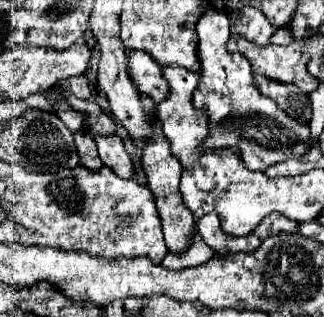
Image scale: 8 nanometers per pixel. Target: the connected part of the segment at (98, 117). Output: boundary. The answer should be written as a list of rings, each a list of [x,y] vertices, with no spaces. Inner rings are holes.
[[[66,95],[66,101],[78,109],[78,111],[86,111],[88,113],[88,121],[84,123],[84,131],[88,135],[104,135],[104,133],[114,133],[114,121],[96,105],[96,101],[88,99],[88,101],[80,101],[74,95]]]

